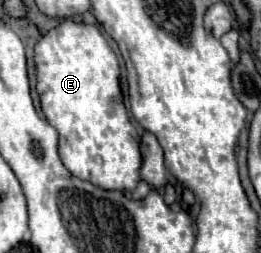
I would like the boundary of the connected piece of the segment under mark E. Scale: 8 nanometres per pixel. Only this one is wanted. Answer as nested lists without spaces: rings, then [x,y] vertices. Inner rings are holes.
[[[65,19],[35,43],[33,59],[37,69],[37,93],[41,111],[59,133],[59,157],[63,165],[75,177],[101,189],[119,189],[129,193],[139,183],[141,153],[137,131],[131,127],[127,117],[125,100],[129,100],[129,87],[126,81],[122,81],[119,61],[112,49],[115,45],[115,41],[99,26]]]

